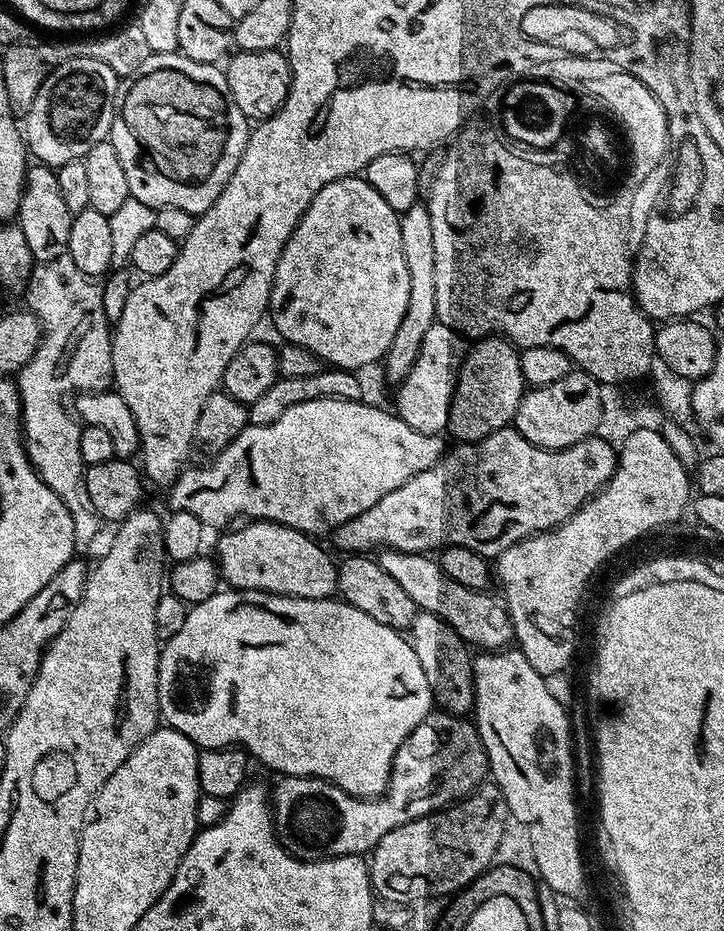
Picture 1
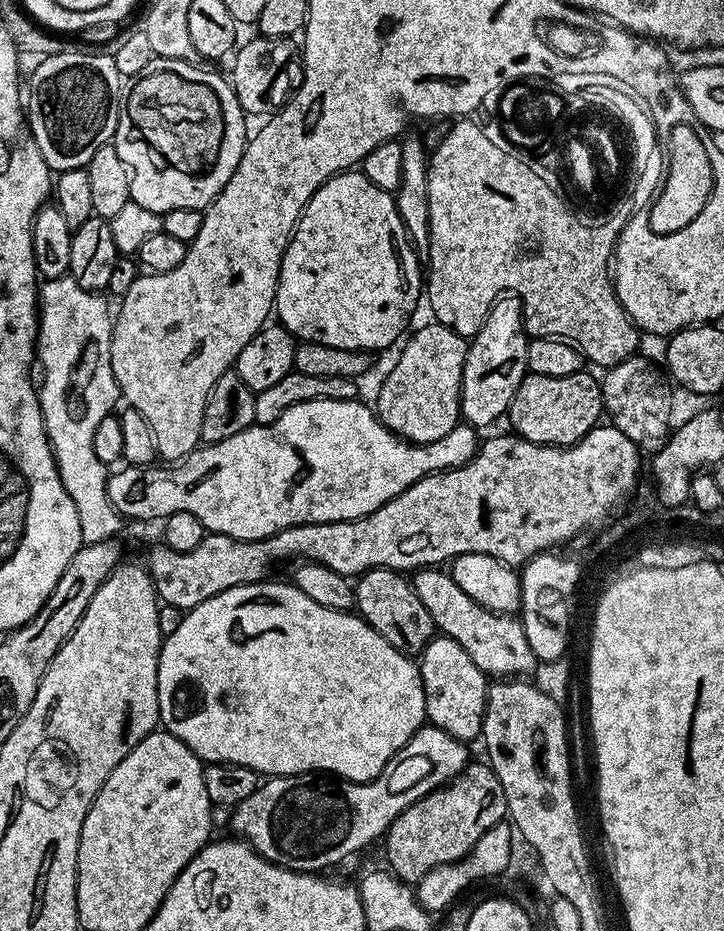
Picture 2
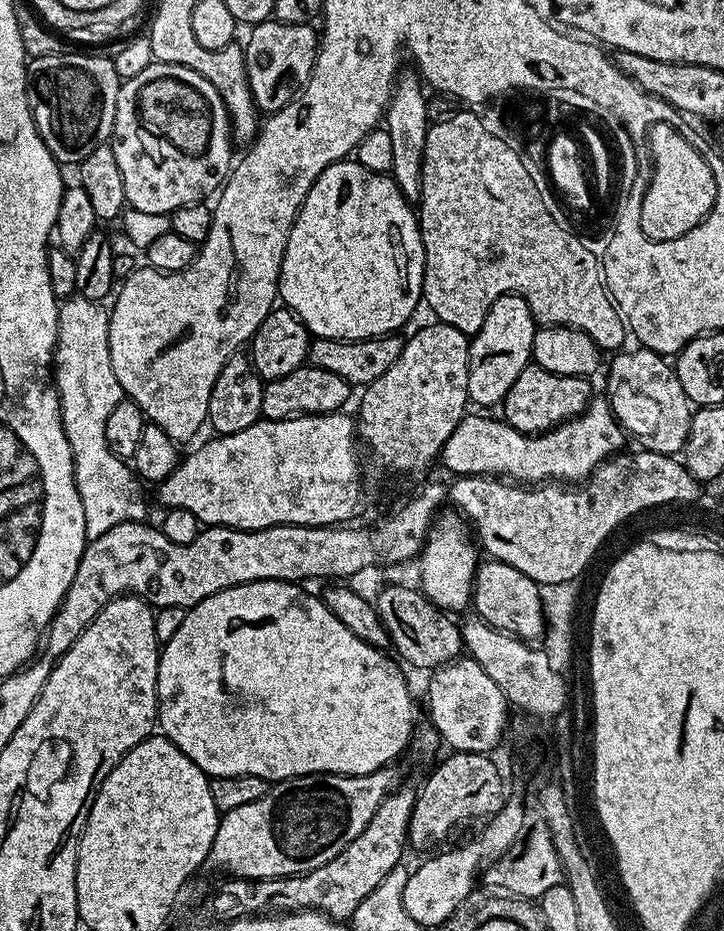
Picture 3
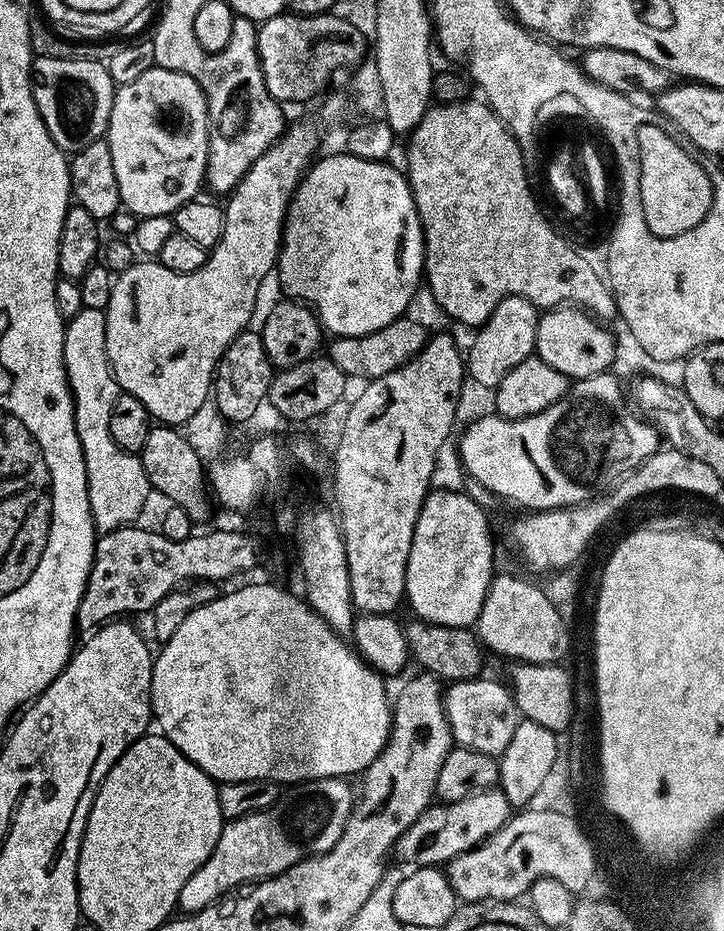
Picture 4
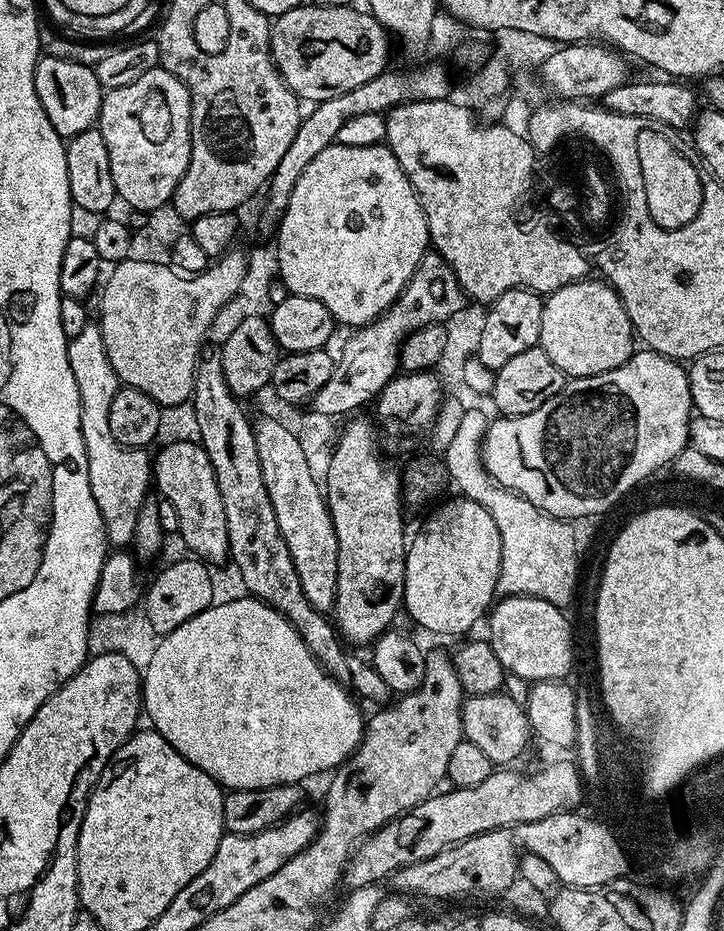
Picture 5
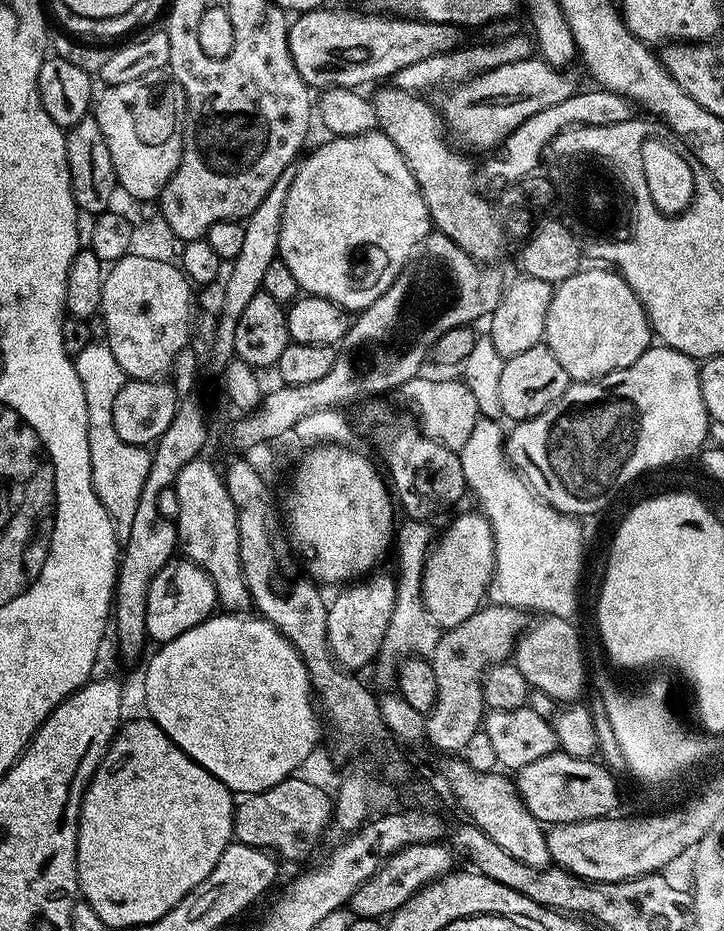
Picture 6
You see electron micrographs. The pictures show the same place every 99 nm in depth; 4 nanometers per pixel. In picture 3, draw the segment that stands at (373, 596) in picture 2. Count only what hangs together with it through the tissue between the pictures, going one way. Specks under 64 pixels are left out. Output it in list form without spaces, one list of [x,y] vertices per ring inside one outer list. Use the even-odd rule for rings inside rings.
[[[392,584],[374,596],[374,603],[388,631],[391,647],[396,647],[395,655],[405,665],[435,670],[451,665],[461,655],[464,640],[460,637],[460,624],[452,621],[447,611],[432,604],[419,587],[403,588],[400,584]]]

